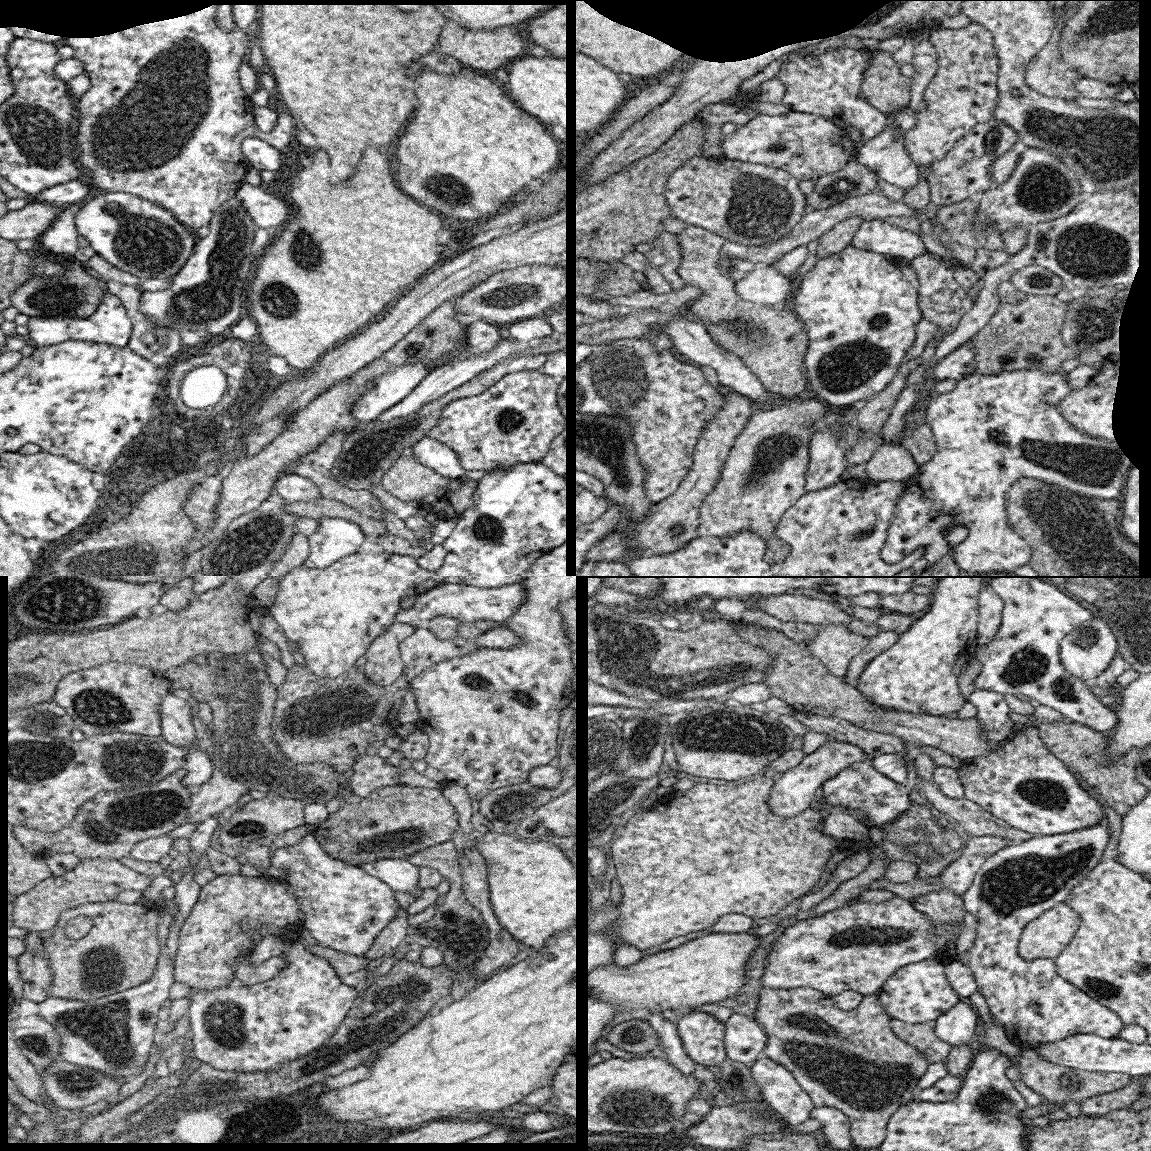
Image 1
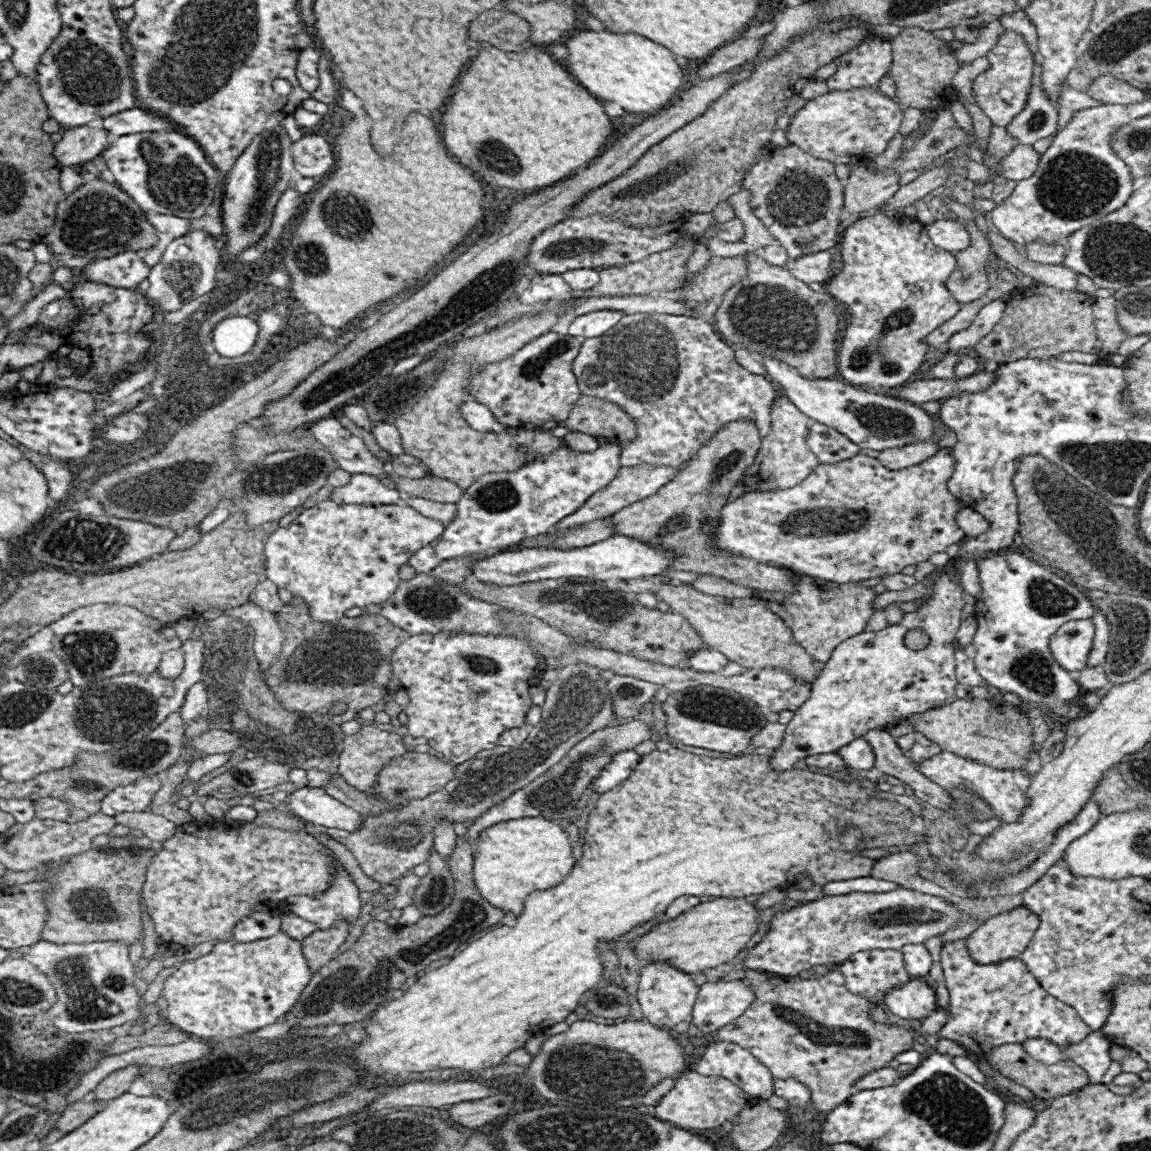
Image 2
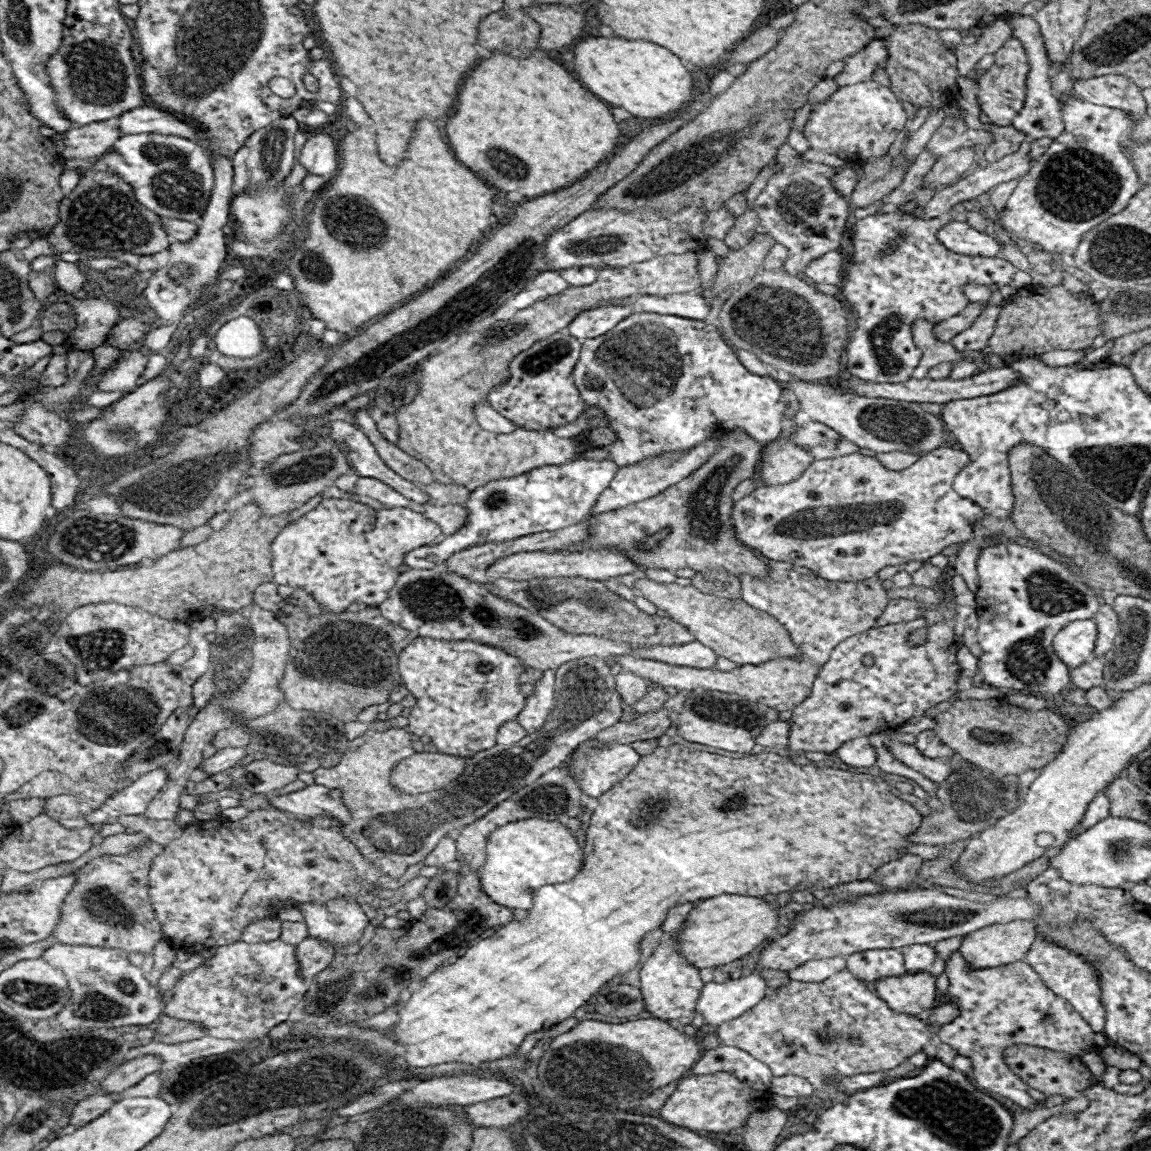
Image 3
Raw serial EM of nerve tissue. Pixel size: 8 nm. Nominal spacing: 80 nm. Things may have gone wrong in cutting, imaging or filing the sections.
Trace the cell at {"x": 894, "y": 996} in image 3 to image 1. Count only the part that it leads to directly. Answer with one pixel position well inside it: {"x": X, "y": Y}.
{"x": 957, "y": 1026}

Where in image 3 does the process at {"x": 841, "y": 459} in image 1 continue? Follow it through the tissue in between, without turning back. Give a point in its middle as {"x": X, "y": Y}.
{"x": 821, "y": 442}

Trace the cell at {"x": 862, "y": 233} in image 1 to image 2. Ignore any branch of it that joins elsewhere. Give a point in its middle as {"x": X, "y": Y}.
{"x": 952, "y": 236}

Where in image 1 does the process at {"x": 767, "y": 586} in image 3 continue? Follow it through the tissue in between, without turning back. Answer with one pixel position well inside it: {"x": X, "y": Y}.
{"x": 835, "y": 646}

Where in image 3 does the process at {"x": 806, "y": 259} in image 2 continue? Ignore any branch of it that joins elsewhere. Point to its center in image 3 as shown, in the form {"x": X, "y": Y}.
{"x": 828, "y": 269}

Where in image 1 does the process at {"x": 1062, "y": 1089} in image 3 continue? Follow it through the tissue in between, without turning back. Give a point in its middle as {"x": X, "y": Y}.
{"x": 1055, "y": 1085}

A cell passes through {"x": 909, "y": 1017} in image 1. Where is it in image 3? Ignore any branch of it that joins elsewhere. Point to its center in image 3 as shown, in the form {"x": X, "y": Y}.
{"x": 870, "y": 966}

